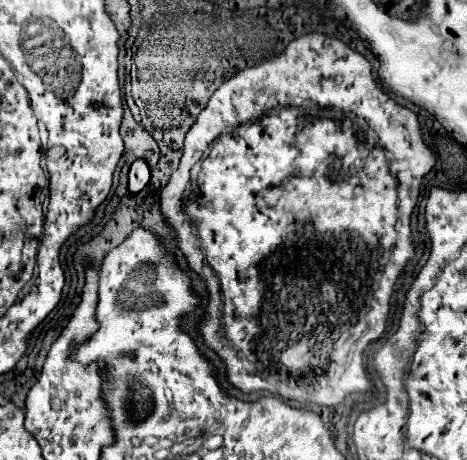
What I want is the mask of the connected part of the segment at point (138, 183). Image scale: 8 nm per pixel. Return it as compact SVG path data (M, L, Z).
M135 160L129 170L129 192L131 194L141 192L147 186L147 182L149 182L149 166L145 164L145 160Z

